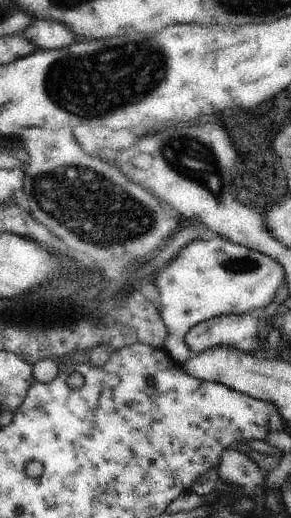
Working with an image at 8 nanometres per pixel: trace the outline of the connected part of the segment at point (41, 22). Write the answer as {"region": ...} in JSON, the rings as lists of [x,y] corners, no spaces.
{"region":[[[33,19],[21,32],[37,50],[51,50],[69,46],[74,34],[60,22],[49,19]]]}

